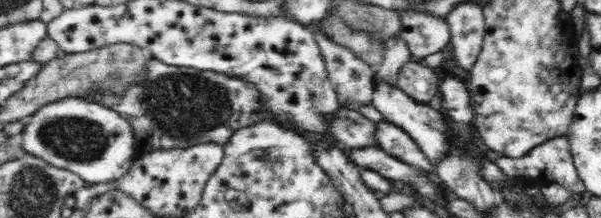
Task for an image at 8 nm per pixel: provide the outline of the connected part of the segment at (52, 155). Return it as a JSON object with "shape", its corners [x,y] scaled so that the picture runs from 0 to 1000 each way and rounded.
{"shape":[[[111,450],[53,528],[33,647],[43,706],[68,720],[85,757],[128,798],[145,839],[198,839],[216,784],[221,739],[225,601],[211,541],[166,468]]]}

